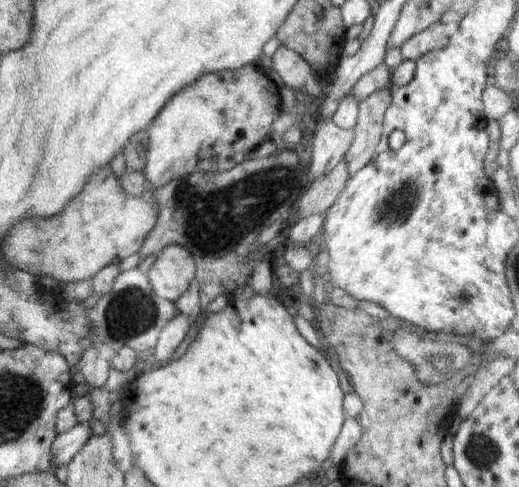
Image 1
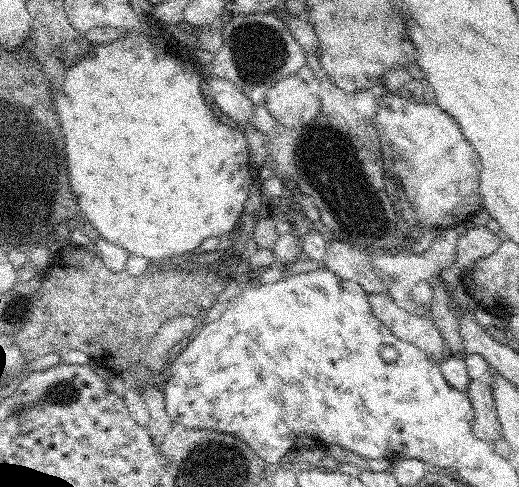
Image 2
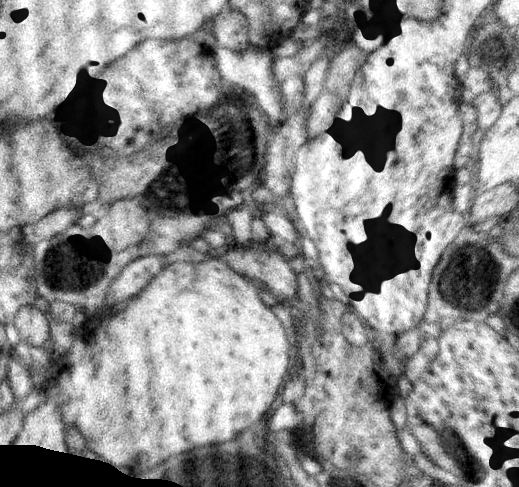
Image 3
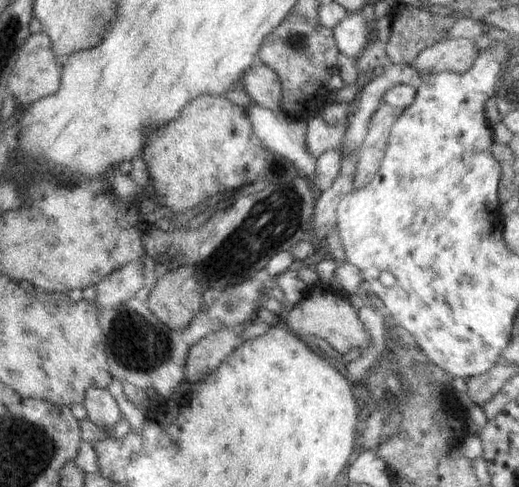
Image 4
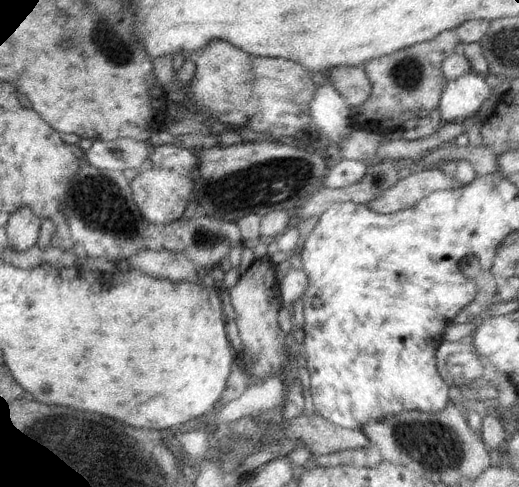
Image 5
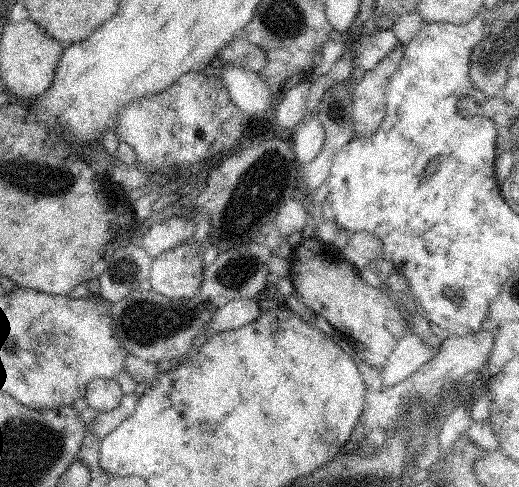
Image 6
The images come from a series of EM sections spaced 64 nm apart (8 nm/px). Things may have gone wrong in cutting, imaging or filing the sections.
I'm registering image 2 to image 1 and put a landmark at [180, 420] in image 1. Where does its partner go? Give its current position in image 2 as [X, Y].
[141, 97]

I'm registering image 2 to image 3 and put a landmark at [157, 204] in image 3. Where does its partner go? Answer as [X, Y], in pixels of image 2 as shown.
[312, 140]

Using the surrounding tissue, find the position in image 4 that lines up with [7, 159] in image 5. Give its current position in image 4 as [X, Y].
[43, 352]

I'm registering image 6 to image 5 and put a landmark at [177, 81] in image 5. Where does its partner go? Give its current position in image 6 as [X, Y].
[124, 170]

